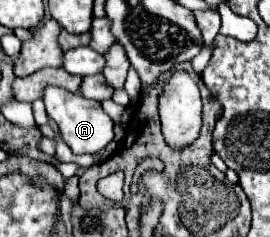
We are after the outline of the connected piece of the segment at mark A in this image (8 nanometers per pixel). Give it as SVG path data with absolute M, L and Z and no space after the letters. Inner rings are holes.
M45 87L43 101L47 115L59 125L63 141L71 147L75 155L99 153L113 139L113 119L101 109L99 101L85 99L81 93L71 93L61 87Z

